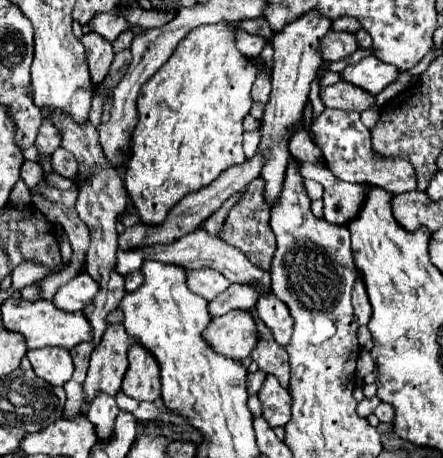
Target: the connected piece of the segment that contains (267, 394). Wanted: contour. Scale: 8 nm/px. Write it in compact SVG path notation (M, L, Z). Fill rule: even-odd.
M267 376L257 396L261 400L263 416L267 418L271 428L285 426L291 420L291 398L289 398L289 392L279 384L277 378Z

